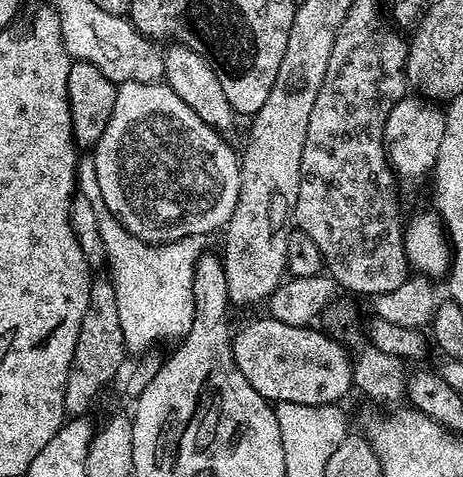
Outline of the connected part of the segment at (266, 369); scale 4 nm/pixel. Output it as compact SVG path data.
M272 318L251 320L243 329L234 333L231 353L245 374L245 382L257 390L268 402L301 402L305 406L339 404L347 391L352 391L352 357L342 348L340 341L326 331L318 332L315 326L289 326Z

